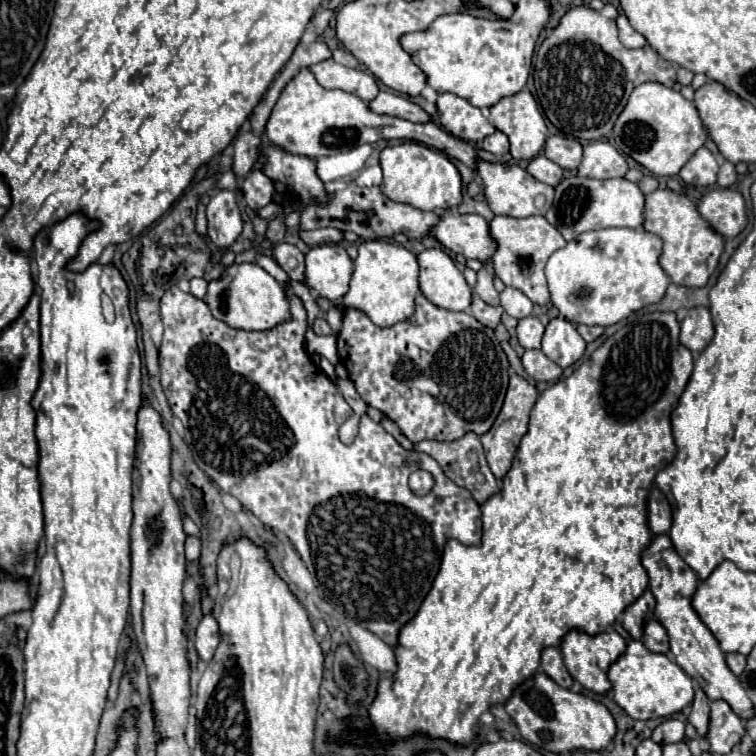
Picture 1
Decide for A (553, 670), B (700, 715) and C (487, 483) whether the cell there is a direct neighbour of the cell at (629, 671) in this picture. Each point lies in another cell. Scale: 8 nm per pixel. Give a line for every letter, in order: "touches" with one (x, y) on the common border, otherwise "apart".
A: apart
B: touches (694, 695)
C: apart

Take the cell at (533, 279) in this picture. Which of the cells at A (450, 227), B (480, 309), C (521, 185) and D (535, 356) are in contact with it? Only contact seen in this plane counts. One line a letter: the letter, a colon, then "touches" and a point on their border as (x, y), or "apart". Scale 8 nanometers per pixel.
A: touches (493, 238)
B: apart
C: touches (520, 217)
D: apart

